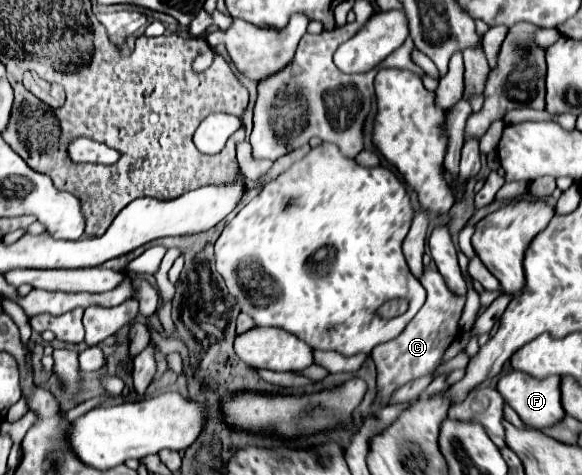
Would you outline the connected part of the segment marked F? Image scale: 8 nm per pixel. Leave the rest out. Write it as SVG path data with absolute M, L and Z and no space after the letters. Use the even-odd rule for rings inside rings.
M510 371L506 375L498 377L498 387L496 387L506 403L520 415L524 423L528 423L534 429L542 429L548 425L554 425L564 417L562 405L560 405L560 379L550 377L550 379L530 379L530 375L520 373L520 371Z

